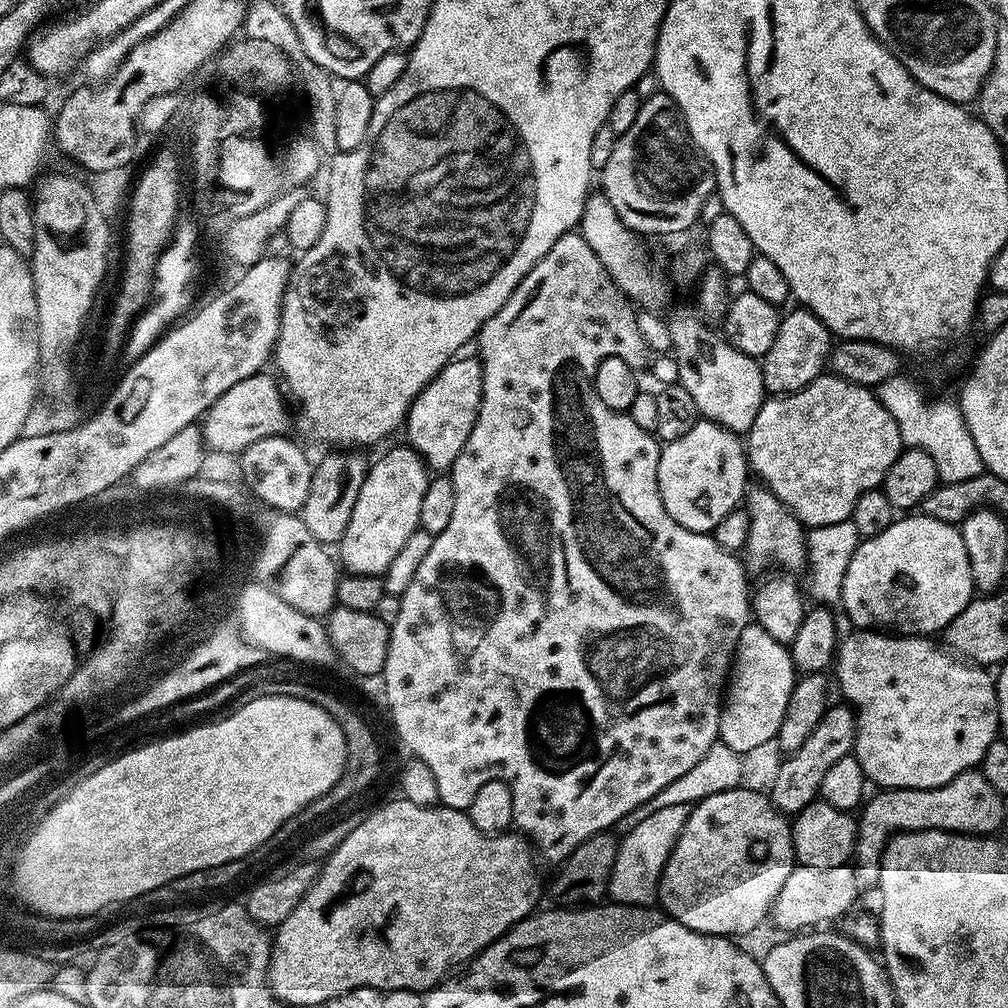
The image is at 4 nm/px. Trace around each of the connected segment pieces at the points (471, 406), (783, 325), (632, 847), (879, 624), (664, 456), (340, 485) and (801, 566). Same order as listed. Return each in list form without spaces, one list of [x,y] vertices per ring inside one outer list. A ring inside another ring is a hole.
[[[475,355],[449,359],[448,365],[420,391],[408,407],[407,443],[433,473],[444,474],[462,454],[470,430],[480,413],[482,402],[482,366]]]
[[[799,306],[793,309],[793,312],[785,311],[781,315],[778,338],[774,338],[774,346],[766,350],[760,365],[762,382],[772,396],[787,396],[818,379],[826,368],[825,350],[831,349],[834,343],[832,333],[813,312]]]
[[[691,804],[667,806],[655,814],[649,814],[643,822],[634,826],[634,830],[623,833],[608,883],[608,896],[615,903],[648,906],[657,899],[664,867],[692,810]]]
[[[908,514],[896,519],[882,534],[861,539],[842,582],[842,609],[850,622],[860,630],[891,630],[906,636],[927,636],[943,633],[944,627],[974,598],[970,559],[963,546],[963,534],[955,524],[938,522],[923,514]]]
[[[703,418],[687,434],[682,434],[674,442],[664,444],[660,450],[658,462],[658,490],[662,494],[664,508],[686,530],[701,534],[715,533],[718,522],[726,518],[745,499],[749,487],[750,465],[746,455],[745,445],[737,433]]]
[[[332,450],[321,464],[312,469],[310,494],[306,494],[306,502],[302,509],[302,519],[306,530],[325,546],[335,545],[344,536],[346,526],[350,522],[350,514],[354,510],[354,502],[358,498],[358,490],[362,490],[362,482],[370,467],[370,460],[360,450]]]
[[[763,486],[753,487],[746,496],[746,511],[750,518],[748,531],[747,563],[756,568],[764,568],[767,564],[777,564],[777,569],[788,574],[803,573],[808,563],[807,535],[805,525],[793,514],[782,501],[769,489]]]

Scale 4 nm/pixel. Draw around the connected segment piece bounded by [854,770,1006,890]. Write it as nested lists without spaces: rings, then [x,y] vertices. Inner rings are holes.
[[[969,770],[958,774],[950,782],[946,782],[937,788],[886,788],[877,791],[877,796],[869,795],[866,803],[859,809],[858,823],[856,825],[856,851],[854,853],[854,867],[856,876],[859,878],[861,889],[868,890],[868,888],[875,889],[880,883],[880,856],[884,852],[889,840],[898,832],[959,832],[969,836],[987,836],[991,837],[1004,824],[1004,804],[1006,804],[1005,797],[998,794],[998,790],[994,790],[994,786],[990,786],[990,782],[986,782],[983,772],[979,770]]]

